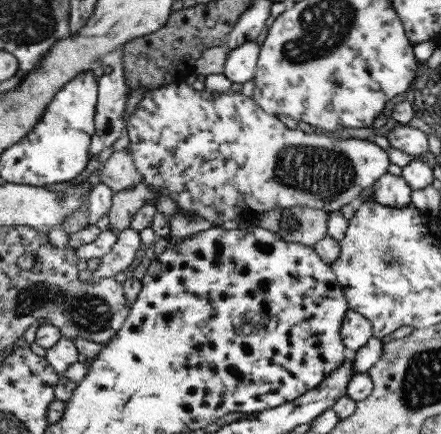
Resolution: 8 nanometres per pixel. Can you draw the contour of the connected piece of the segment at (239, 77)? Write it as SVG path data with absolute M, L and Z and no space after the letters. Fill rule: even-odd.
M249 43L231 50L231 58L227 62L226 76L238 84L246 84L255 80L259 71L262 47L257 43Z

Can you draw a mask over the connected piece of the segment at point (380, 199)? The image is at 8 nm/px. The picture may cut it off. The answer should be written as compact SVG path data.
M389 172L380 176L373 184L373 198L382 206L392 206L392 208L402 208L411 204L411 188L402 176L396 176Z

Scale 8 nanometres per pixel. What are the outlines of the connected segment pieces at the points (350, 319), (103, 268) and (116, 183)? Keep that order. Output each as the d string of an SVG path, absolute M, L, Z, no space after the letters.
M346 310L340 331L342 342L349 354L360 350L373 336L371 322L354 310Z
M134 228L121 231L116 247L102 259L102 264L94 273L92 282L101 282L101 280L112 278L120 272L127 273L143 251L144 242L142 242L140 231Z
M130 146L115 151L105 163L101 173L101 182L108 184L116 192L144 183L145 180L146 177L140 171Z

